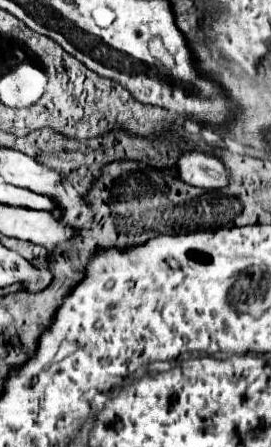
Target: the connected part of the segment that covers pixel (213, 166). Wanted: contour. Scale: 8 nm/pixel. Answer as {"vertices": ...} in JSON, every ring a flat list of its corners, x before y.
{"vertices":[[197,150,181,152,175,168,177,168,179,176,191,186,199,186,199,188,227,186,225,166,217,158,213,158,205,152,197,152]]}

